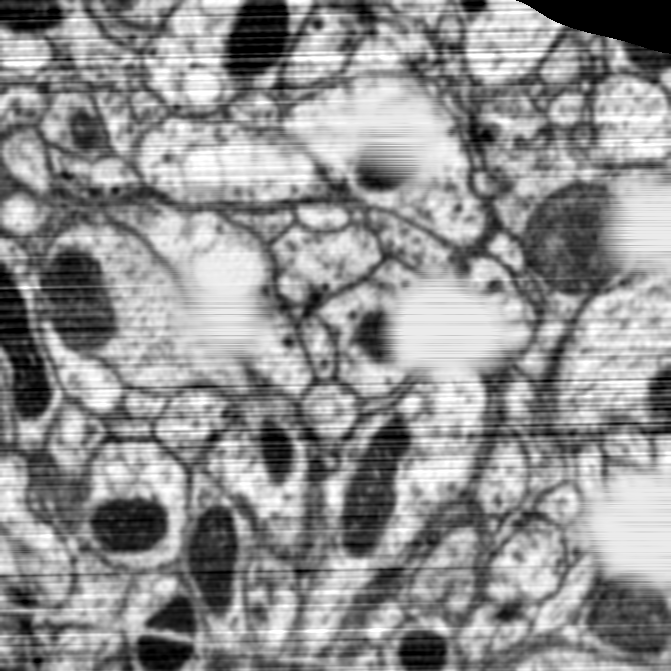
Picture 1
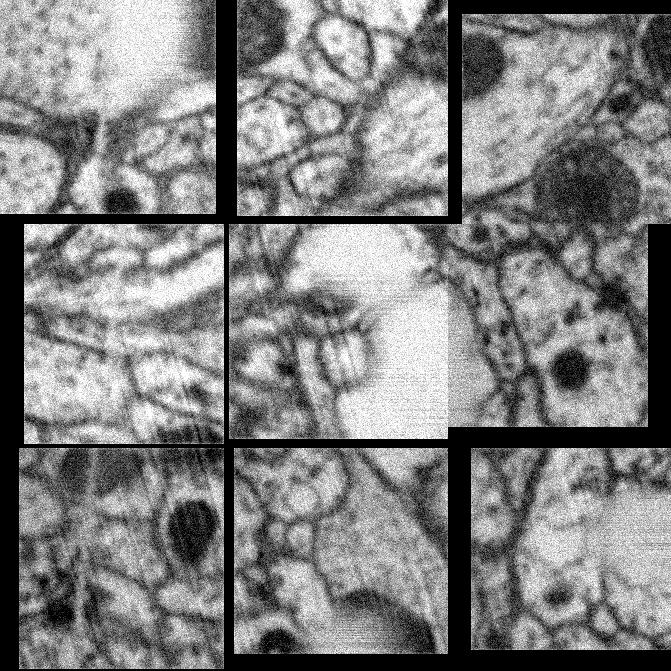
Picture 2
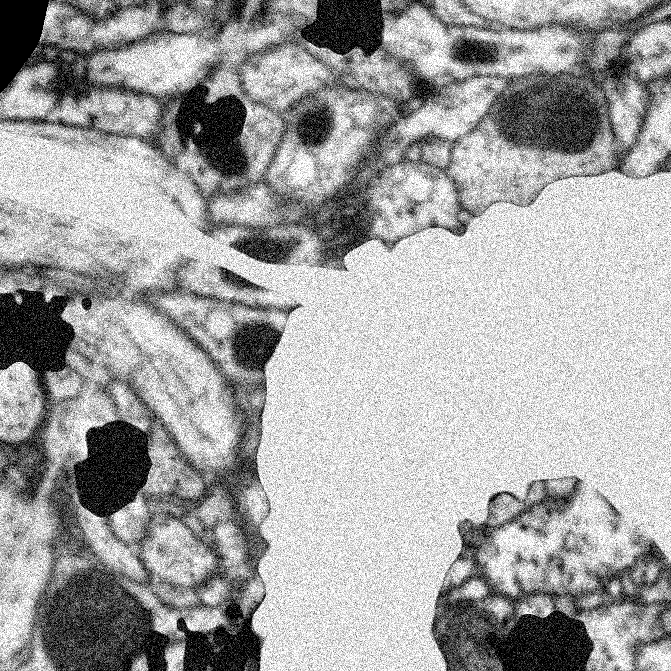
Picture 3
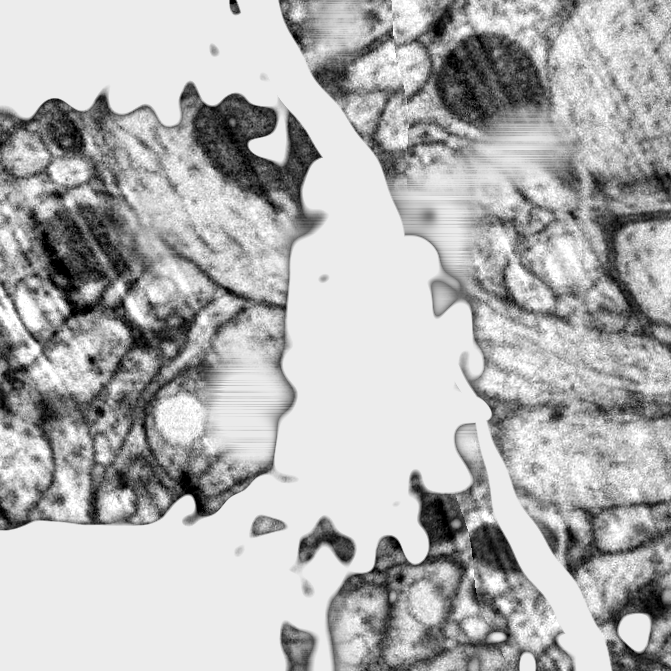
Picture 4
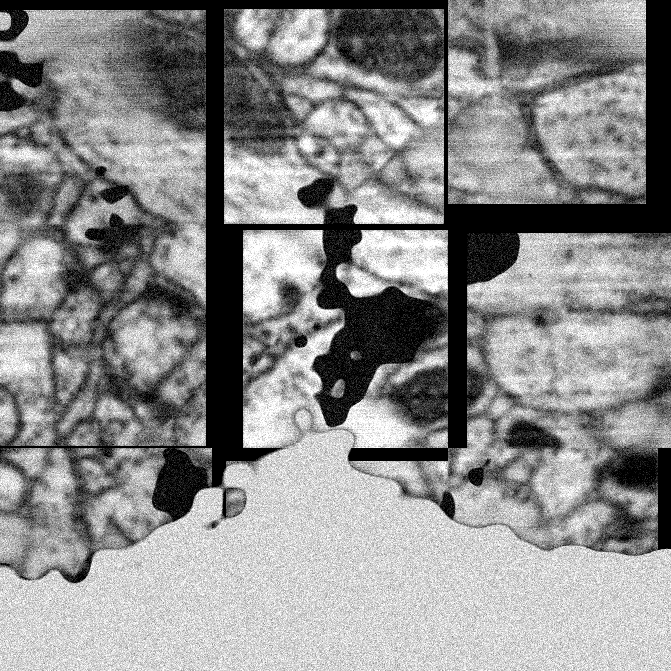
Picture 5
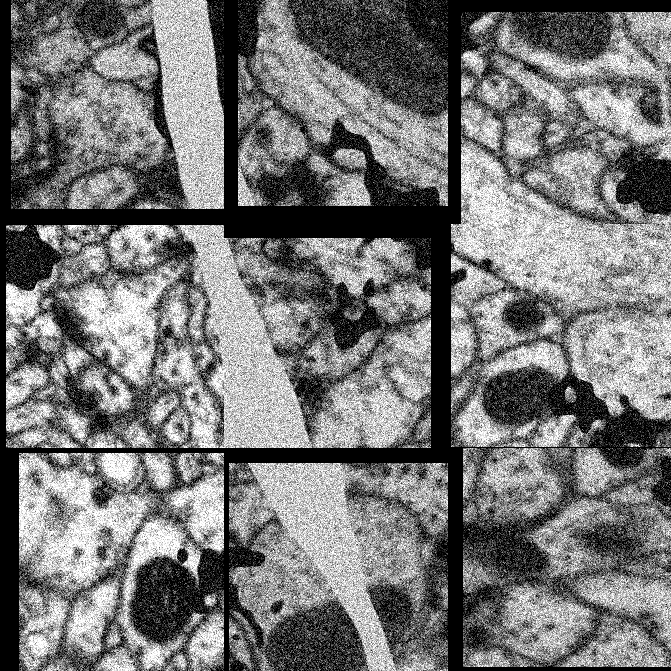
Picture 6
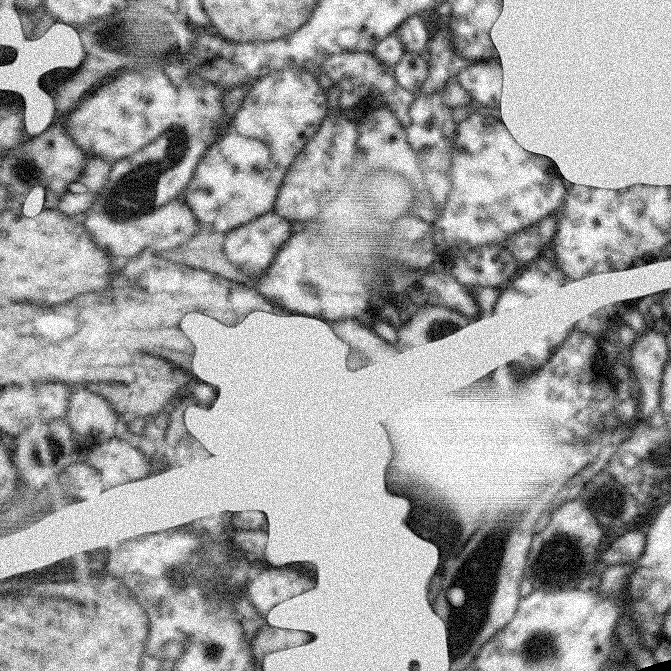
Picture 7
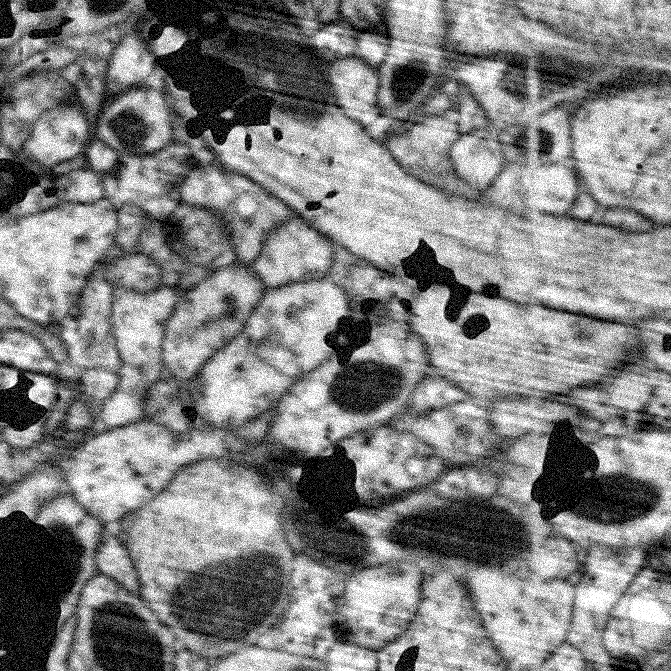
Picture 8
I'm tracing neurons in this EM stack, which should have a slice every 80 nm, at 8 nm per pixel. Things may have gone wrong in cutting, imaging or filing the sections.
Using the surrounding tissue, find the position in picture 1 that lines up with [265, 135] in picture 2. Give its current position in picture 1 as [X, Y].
[530, 556]

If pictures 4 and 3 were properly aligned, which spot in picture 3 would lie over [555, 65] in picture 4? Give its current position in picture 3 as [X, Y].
[24, 625]

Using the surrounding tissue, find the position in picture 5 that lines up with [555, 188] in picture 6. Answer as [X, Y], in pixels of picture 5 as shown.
[407, 183]

